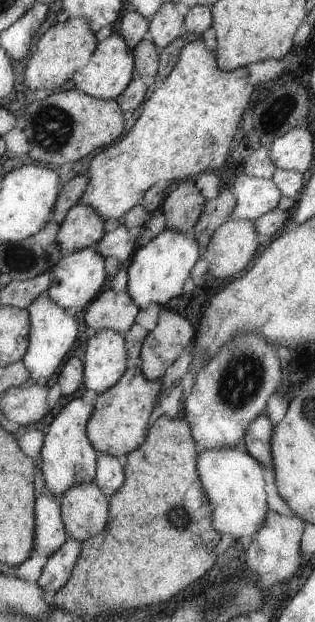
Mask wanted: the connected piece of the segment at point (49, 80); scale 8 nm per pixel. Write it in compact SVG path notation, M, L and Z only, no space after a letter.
M73 18L65 23L54 25L37 43L31 45L23 81L25 89L52 91L59 85L63 85L67 79L71 80L71 75L88 66L89 59L92 59L96 52L95 45L97 45L97 39L87 19Z

